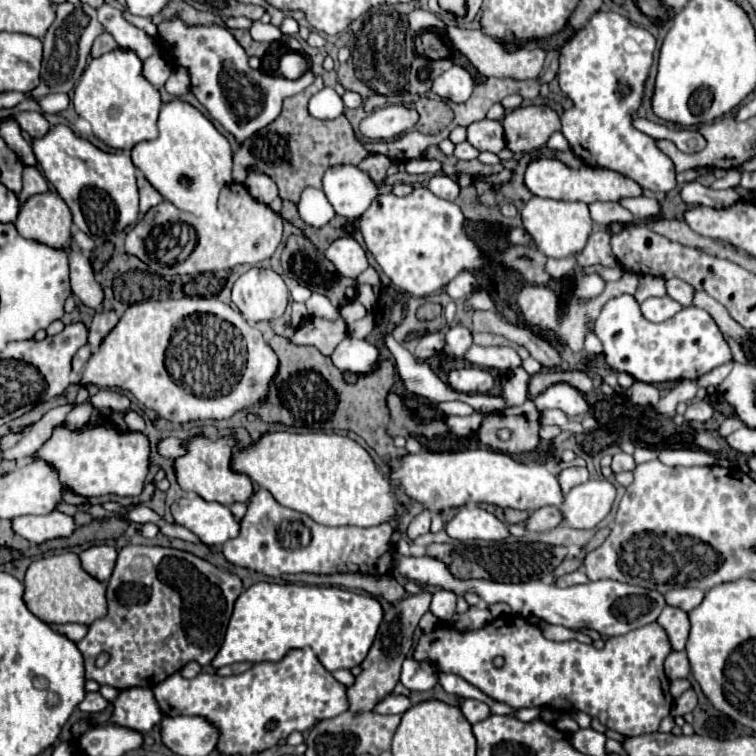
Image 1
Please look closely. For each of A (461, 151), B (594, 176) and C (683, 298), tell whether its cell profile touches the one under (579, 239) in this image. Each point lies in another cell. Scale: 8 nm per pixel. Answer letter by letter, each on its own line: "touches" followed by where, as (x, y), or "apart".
A: apart
B: touches (560, 199)
C: apart

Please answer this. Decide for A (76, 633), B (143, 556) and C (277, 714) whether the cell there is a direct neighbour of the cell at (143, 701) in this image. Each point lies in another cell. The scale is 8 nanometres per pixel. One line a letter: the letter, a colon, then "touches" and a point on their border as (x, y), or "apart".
A: apart
B: touches (135, 687)
C: touches (157, 702)

